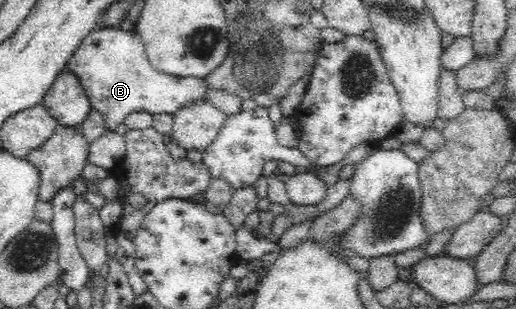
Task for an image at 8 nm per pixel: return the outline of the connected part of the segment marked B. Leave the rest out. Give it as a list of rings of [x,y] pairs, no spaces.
[[[98,25],[92,29],[67,61],[66,71],[76,74],[91,107],[104,116],[106,129],[110,131],[115,131],[118,123],[136,111],[174,114],[188,103],[206,99],[206,87],[209,87],[205,78],[178,77],[154,69],[140,34],[119,27]]]

